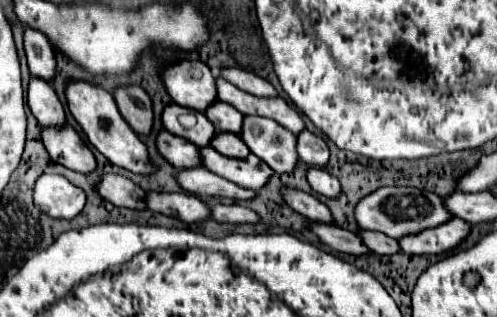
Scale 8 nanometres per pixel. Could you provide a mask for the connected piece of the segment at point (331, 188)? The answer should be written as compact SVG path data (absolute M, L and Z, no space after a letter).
M311 166L311 168L307 170L305 178L309 178L309 186L311 186L315 192L319 192L319 194L323 194L323 196L327 196L327 198L337 196L339 190L341 190L339 180L337 180L335 176L331 176L331 174L327 174L323 168L313 168L313 166Z

